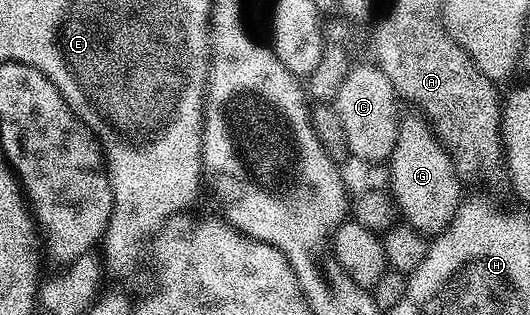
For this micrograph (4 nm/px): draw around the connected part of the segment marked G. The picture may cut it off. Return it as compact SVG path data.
M404 116L399 123L396 145L389 158L391 186L389 192L402 220L424 235L438 235L455 218L461 204L461 178L455 172L447 148L439 142L422 116Z

